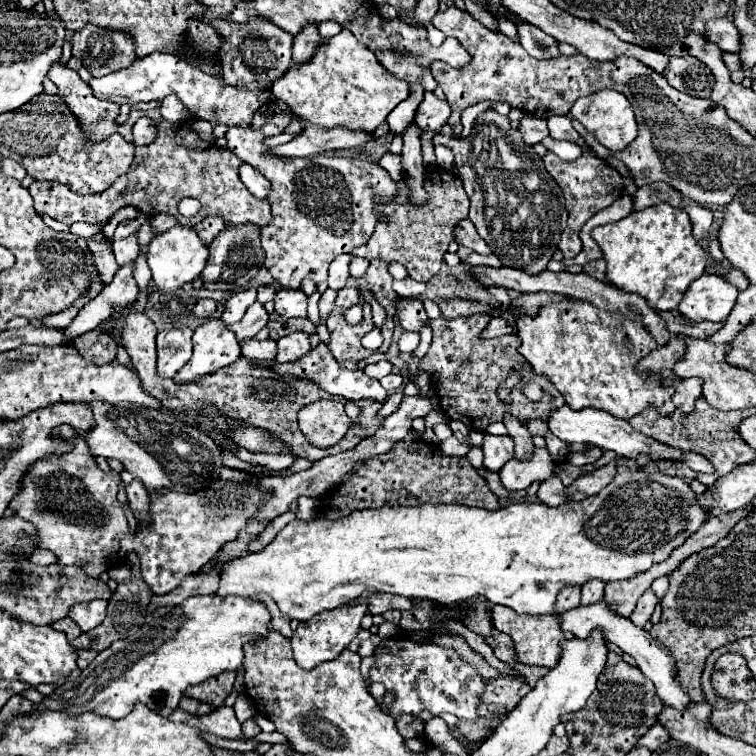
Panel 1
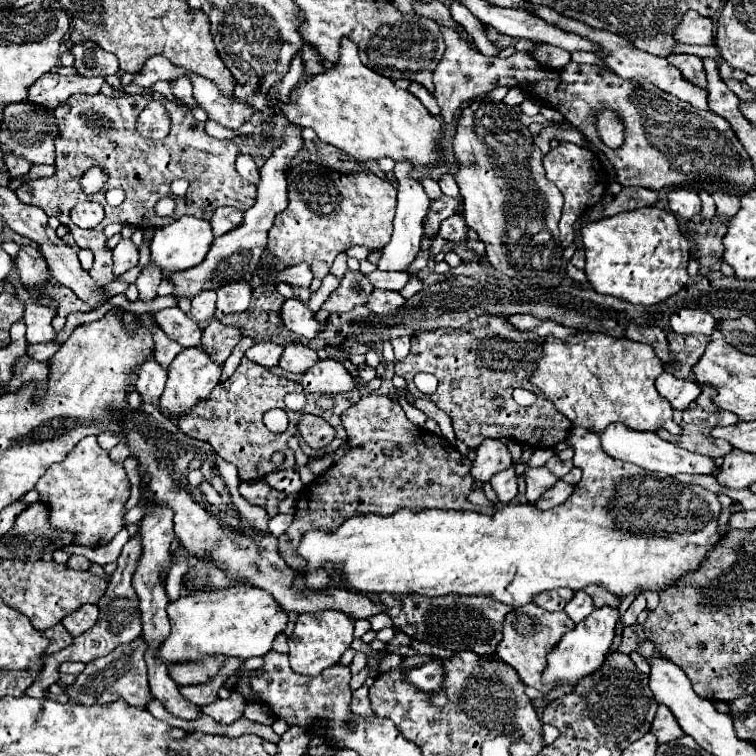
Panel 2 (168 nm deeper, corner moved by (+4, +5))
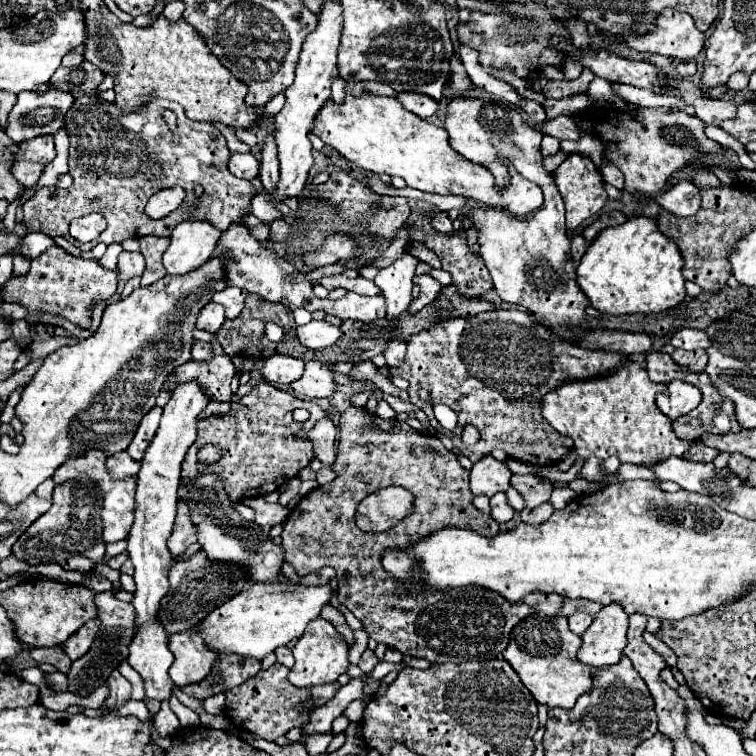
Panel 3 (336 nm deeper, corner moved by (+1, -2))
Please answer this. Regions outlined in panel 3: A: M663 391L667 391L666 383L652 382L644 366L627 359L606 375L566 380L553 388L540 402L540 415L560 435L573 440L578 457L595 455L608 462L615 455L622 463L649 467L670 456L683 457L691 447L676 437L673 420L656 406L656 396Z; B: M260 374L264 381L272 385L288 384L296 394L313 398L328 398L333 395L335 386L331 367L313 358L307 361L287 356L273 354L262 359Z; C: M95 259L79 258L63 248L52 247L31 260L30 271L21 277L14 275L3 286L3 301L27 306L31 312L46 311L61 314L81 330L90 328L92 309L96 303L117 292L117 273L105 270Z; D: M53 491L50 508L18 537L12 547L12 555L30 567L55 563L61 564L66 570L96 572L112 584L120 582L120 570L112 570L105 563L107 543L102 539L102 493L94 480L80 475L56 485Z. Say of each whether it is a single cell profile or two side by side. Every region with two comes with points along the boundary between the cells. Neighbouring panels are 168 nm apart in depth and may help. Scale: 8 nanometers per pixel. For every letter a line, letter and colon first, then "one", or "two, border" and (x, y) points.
A: one
B: two, border (305, 361), (300, 377), (288, 384)
C: one
D: two, border (60, 563), (73, 555), (83, 555), (92, 562), (94, 565), (93, 570)

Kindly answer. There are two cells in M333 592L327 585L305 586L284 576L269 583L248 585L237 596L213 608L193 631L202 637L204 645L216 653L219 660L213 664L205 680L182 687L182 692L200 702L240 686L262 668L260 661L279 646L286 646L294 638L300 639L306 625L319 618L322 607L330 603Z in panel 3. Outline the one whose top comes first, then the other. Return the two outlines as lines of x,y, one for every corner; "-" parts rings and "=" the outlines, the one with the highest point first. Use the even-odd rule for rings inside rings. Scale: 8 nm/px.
283,576
273,582
248,585
221,607
213,608
192,630
216,655
235,654
262,661
279,646
300,639
306,625
319,618
322,607
331,602
332,596
330,586
305,586
=
220,654
217,657
219,660
213,664
213,670
210,671
209,676
197,684
182,687
184,694
203,702
210,696
225,693
235,686
240,686
262,668
260,661
255,658
235,654

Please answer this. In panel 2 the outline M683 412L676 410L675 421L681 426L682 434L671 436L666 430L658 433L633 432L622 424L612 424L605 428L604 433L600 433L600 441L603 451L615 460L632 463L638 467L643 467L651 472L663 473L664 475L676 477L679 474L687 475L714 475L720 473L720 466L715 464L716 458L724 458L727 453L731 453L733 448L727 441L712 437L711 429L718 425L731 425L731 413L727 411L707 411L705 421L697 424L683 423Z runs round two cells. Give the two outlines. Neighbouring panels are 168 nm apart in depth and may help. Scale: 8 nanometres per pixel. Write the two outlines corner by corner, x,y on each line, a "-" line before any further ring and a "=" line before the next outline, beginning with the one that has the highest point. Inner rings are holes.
676,410
675,421
681,426
682,434
678,436
671,436
666,430
660,430
658,432
659,437
663,440
669,441
681,447
699,453
707,457
712,457
713,460
716,458
724,458
727,453
731,453
733,448
727,441
712,437
711,429
718,425
731,425
731,413
727,411
707,411
705,421
700,421
697,424
683,423
682,419
683,412
=
612,424
605,428
604,433
600,433
600,441
603,451
609,457
632,463
651,472
663,473
671,477
676,477
679,474
718,476
718,473
720,473
720,466
715,464
712,457
677,447
674,443
663,440
658,433
633,432
625,425

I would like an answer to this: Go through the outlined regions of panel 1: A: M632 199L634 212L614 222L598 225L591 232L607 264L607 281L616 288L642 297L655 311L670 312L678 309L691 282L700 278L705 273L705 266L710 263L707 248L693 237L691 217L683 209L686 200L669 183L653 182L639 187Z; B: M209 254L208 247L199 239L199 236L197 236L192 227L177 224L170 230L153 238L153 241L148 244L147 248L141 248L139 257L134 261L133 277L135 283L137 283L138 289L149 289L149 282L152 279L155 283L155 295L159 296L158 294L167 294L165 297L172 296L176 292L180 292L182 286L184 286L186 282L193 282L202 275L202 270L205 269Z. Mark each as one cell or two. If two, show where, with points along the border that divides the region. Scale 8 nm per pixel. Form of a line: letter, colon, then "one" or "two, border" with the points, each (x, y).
A: two, border (682, 207), (673, 206), (662, 201), (634, 211)
B: two, border (147, 248), (145, 251), (145, 262), (148, 265), (149, 274), (152, 278)

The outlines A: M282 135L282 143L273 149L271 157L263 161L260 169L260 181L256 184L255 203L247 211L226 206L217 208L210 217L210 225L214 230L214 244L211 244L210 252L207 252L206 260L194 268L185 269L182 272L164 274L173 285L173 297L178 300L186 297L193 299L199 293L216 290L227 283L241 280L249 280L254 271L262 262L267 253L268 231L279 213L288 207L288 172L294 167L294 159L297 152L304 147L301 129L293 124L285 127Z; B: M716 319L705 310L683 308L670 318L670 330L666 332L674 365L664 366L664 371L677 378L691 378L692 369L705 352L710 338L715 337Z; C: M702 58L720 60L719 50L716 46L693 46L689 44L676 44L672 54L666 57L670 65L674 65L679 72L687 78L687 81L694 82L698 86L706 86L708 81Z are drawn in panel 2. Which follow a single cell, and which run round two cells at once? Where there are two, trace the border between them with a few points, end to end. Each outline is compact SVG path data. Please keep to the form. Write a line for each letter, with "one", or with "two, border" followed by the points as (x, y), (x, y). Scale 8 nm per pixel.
A: two, border (244, 212), (243, 218), (237, 226), (216, 237)
B: two, border (670, 330), (674, 330), (678, 334), (696, 332), (710, 337)
C: two, border (672, 54), (693, 54), (701, 58)

